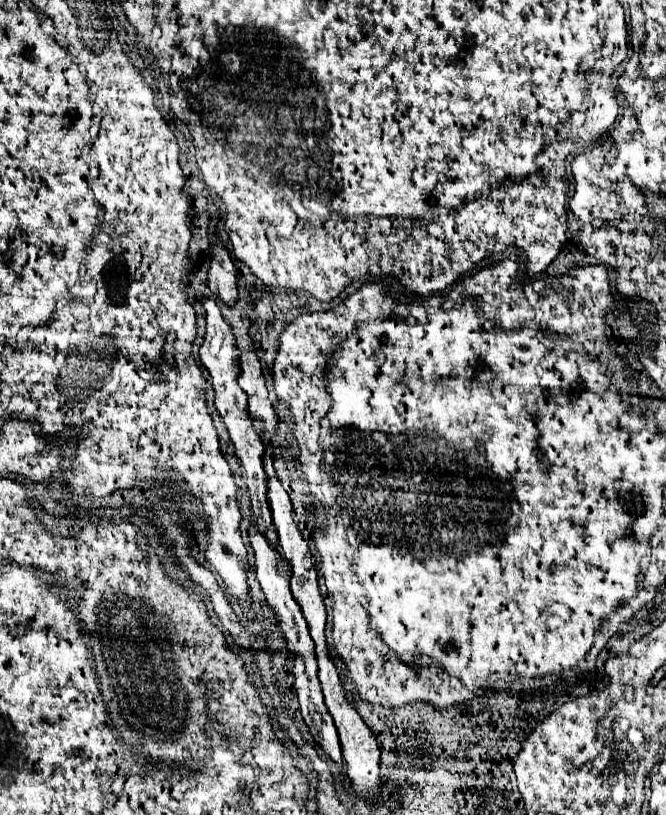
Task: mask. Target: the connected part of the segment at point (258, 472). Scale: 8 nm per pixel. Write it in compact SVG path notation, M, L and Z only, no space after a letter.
M202 298L200 300L204 310L206 310L206 338L204 344L200 346L200 360L206 366L212 386L214 386L214 402L216 408L228 428L230 440L234 444L234 454L238 456L242 468L244 468L244 478L250 494L250 504L252 504L252 514L256 518L256 526L262 534L268 536L272 546L278 546L278 536L274 532L274 522L270 516L270 506L266 500L266 472L262 468L262 456L264 456L264 444L260 442L260 436L254 430L254 424L250 424L250 416L246 416L246 392L238 388L238 346L236 338L232 332L232 326L222 318L222 312L212 298Z

